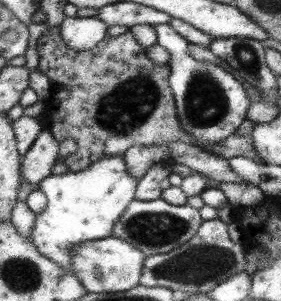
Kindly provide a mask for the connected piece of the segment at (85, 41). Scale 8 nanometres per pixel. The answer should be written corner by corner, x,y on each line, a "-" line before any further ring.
95,16
64,17
58,31
69,49
86,51
105,38
107,25

